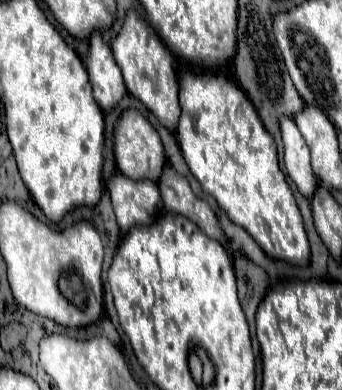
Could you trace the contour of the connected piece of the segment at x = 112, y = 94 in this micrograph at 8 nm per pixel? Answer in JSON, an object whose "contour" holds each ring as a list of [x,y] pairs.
{"contour":[[[97,30],[89,38],[89,56],[85,60],[85,66],[97,104],[103,112],[109,112],[125,96],[125,84],[121,68],[117,66],[109,44],[103,42]]]}

